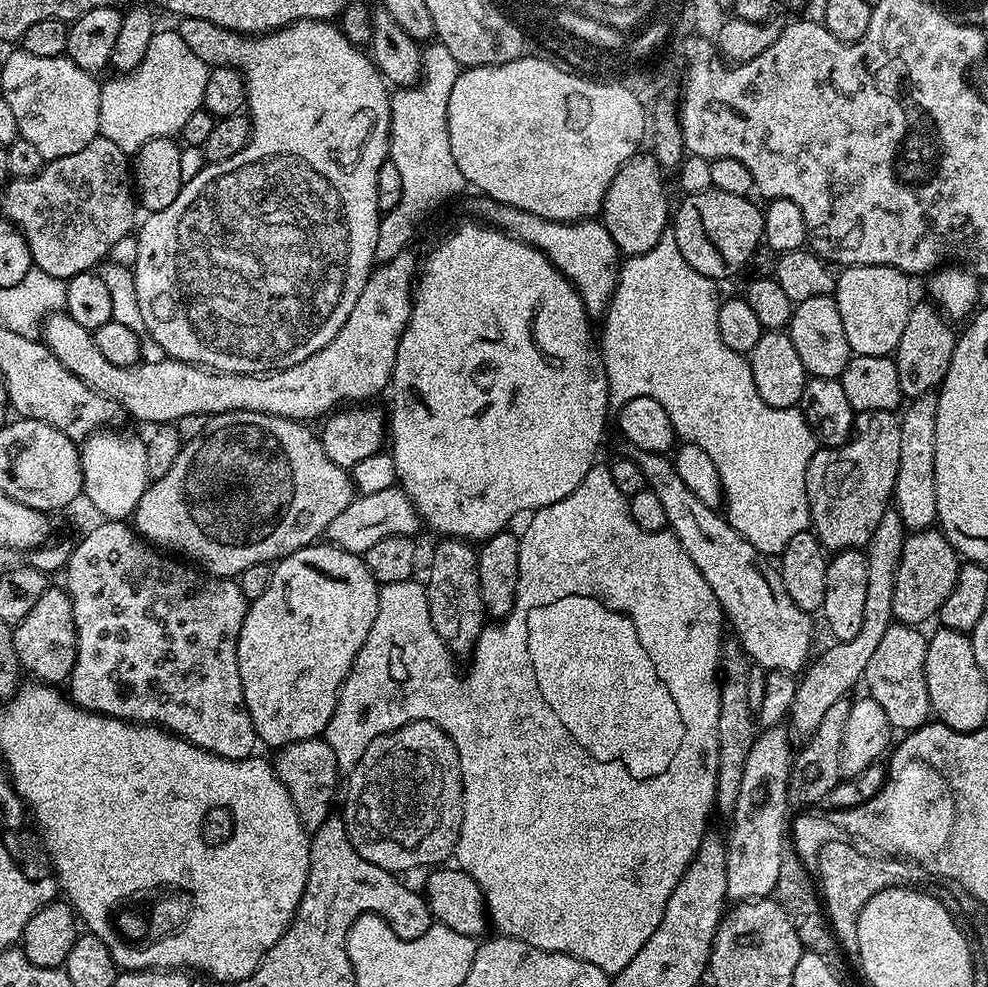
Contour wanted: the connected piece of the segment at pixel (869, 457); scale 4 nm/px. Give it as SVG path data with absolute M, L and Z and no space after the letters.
M857 412L854 416L854 432L844 444L836 448L817 447L806 466L806 498L810 506L811 531L829 553L845 552L847 548L863 549L870 542L882 514L890 510L898 478L898 454L902 454L902 434L896 412Z

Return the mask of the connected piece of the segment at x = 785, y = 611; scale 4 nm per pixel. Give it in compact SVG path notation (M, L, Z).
M632 448L630 459L642 466L648 488L662 498L668 528L676 538L679 551L688 555L689 562L700 575L697 577L710 586L749 661L773 672L799 673L813 655L813 617L794 606L794 598L786 594L779 567L754 545L746 542L746 538L742 538L742 534L738 534L738 530L734 530L734 526L717 509L700 501L686 487L686 482L678 478L678 470L667 455Z

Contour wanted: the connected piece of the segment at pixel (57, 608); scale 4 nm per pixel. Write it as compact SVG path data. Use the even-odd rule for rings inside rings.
M50 586L38 598L38 603L12 628L14 650L20 659L20 667L33 681L60 686L67 681L76 661L76 627L74 606L63 587Z

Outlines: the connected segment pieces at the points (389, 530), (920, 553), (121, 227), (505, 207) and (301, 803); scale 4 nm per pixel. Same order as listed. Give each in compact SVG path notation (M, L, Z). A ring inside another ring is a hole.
M393 486L386 490L374 490L357 495L330 522L326 533L327 543L337 544L342 550L363 554L370 550L370 546L382 542L382 538L391 536L410 536L415 537L416 531L422 528L420 515L416 513L416 507L412 505L412 500L405 494L404 489L399 486Z
M916 530L905 539L902 546L902 558L898 562L898 574L894 578L894 617L899 623L913 626L923 625L923 620L928 620L939 613L941 606L950 598L950 590L958 582L961 557L956 548L944 537L939 530Z
M99 134L86 146L82 146L78 154L66 154L66 158L47 161L37 176L17 176L9 179L8 183L3 185L2 192L5 212L3 215L8 223L18 229L22 238L26 238L33 265L65 282L83 272L93 271L119 240L127 238L132 223L133 228L137 223L138 204L134 199L129 153L118 150L118 146L110 142L110 138Z
M487 198L477 201L476 212L481 221L499 228L501 232L511 233L524 244L534 245L576 287L589 317L603 317L616 289L622 254L599 219L577 220L574 224L567 224L538 218L509 204L499 204Z
M303 740L288 744L275 753L274 767L278 778L286 786L294 806L298 810L298 818L309 834L316 832L328 816L333 815L332 799L337 799L336 783L341 783L342 773L334 762L334 750L323 740Z

